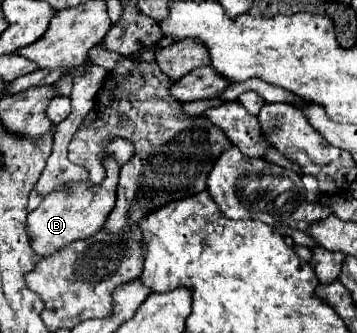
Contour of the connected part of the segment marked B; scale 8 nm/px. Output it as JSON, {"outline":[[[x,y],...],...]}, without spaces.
{"outline":[[[108,158],[108,162],[102,162],[102,164],[106,168],[106,176],[98,186],[90,184],[88,180],[64,184],[62,188],[48,194],[48,198],[44,198],[42,204],[28,214],[30,246],[38,256],[56,254],[58,250],[66,248],[70,242],[90,238],[104,226],[108,214],[112,212],[112,206],[116,204],[118,170],[116,170],[116,162],[112,162],[112,158]]]}

